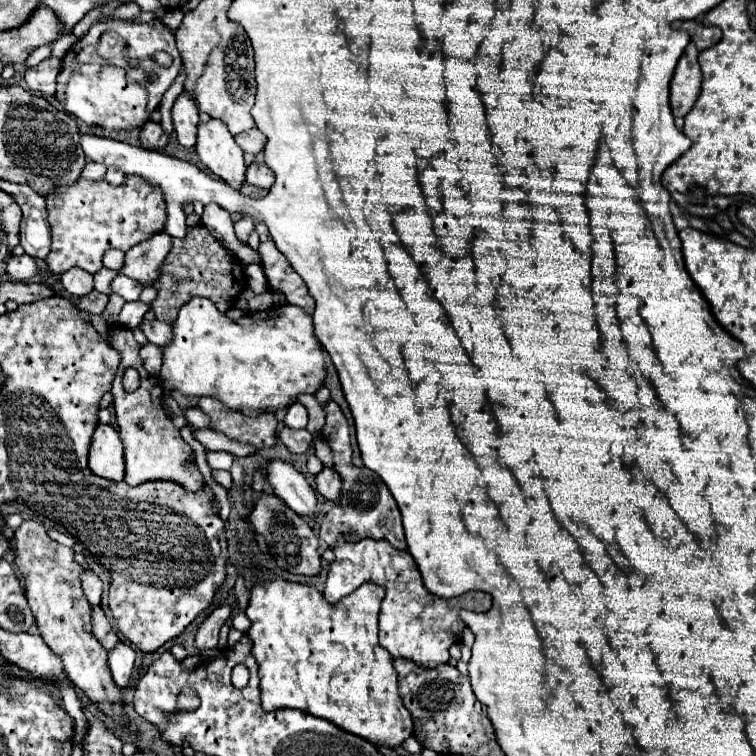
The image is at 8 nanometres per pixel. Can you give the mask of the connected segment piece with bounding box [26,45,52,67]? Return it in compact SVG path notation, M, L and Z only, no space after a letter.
M42 45L42 47L34 49L32 55L26 59L26 67L34 67L34 65L38 65L38 63L44 61L48 55L52 55L52 45Z

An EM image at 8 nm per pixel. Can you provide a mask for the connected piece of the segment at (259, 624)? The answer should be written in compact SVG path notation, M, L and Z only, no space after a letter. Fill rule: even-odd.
M270 579L270 581L264 581L262 585L256 585L252 589L246 615L252 621L252 627L248 631L248 637L254 643L252 645L252 655L254 655L256 663L258 663L258 667L260 667L260 691L262 691L262 701L260 703L262 703L262 709L264 711L300 709L300 711L306 711L306 713L310 713L314 717L326 719L330 723L336 723L336 727L344 729L346 733L360 735L366 741L372 741L372 745L382 745L382 747L390 747L390 749L400 747L404 743L404 739L412 737L412 717L410 717L408 709L404 709L404 703L400 701L400 695L398 695L398 679L396 679L396 671L394 671L394 665L392 665L392 657L378 643L378 613L380 613L380 603L382 603L384 595L386 595L386 591L380 585L376 585L376 583L364 583L354 593L350 593L348 597L344 597L342 603L330 605L316 591L316 587L298 585L298 583L290 583L290 581L284 581L284 579Z

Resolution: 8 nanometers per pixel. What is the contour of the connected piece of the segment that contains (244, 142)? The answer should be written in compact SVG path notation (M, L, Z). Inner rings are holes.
M256 127L250 129L250 131L244 131L240 135L236 135L236 143L242 147L242 151L248 151L248 153L260 153L266 145L266 137L264 133L260 133Z

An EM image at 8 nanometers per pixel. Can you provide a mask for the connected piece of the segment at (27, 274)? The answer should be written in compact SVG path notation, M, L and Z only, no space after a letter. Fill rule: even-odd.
M22 255L22 257L12 257L8 261L8 269L6 273L10 275L12 281L28 281L30 277L36 275L36 261L30 255Z

